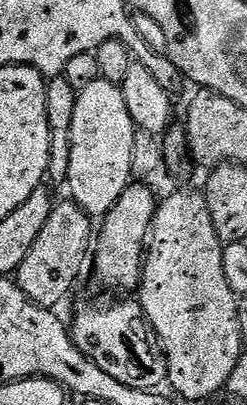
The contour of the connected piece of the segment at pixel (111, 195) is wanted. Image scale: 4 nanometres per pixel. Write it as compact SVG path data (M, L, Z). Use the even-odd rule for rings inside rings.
M99 80L89 87L78 90L77 108L73 110L73 131L69 147L69 175L66 188L71 188L70 200L80 205L92 219L102 219L115 206L117 199L133 181L133 159L135 158L135 134L137 126L125 107L122 88L108 81Z

